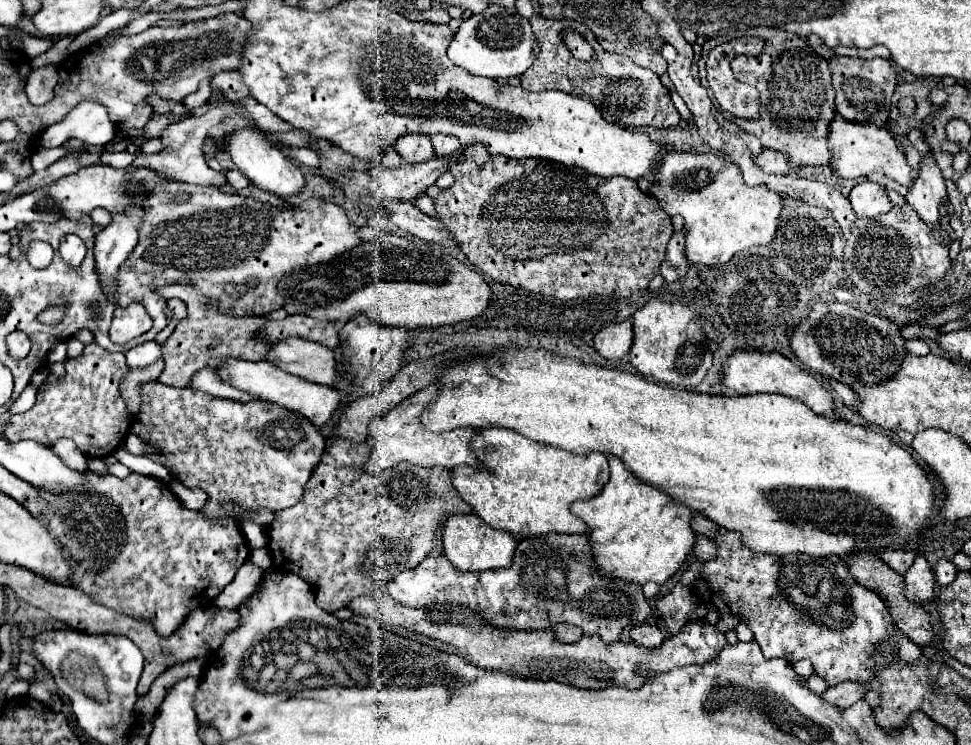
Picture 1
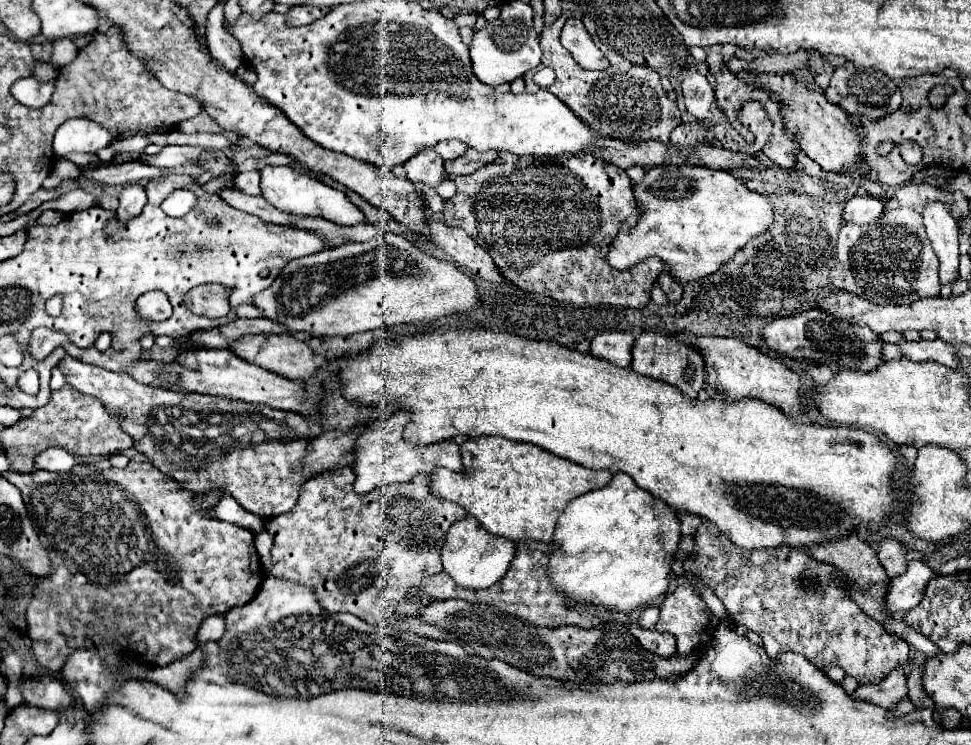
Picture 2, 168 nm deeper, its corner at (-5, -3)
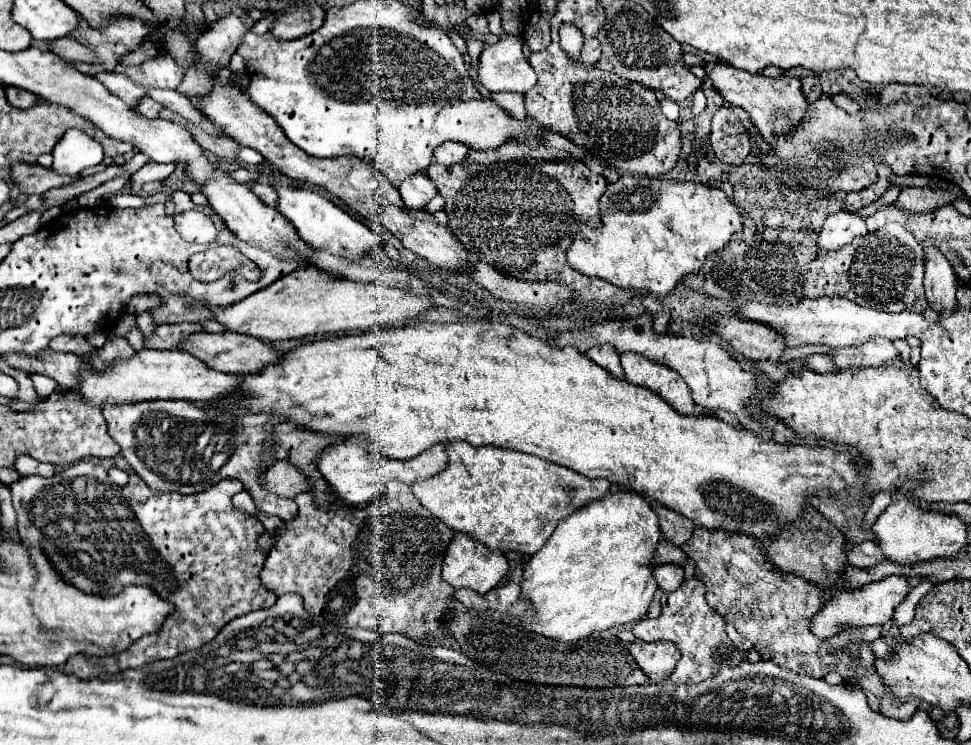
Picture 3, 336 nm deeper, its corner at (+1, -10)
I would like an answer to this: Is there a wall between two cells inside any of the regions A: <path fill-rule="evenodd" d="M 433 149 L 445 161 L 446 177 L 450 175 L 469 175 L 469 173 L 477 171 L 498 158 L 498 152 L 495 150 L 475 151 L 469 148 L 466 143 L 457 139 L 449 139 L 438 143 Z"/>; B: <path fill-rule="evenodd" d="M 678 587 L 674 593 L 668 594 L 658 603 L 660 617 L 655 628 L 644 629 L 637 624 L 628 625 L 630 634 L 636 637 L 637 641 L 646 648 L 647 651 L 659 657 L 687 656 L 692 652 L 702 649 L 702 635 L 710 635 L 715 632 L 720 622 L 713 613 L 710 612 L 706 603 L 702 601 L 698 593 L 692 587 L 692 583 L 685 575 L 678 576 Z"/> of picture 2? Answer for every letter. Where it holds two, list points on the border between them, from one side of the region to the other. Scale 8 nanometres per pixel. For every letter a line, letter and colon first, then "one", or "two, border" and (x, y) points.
A: two, border (468, 147), (459, 156), (445, 162)
B: two, border (655, 629), (669, 632), (673, 636), (676, 641), (677, 655)

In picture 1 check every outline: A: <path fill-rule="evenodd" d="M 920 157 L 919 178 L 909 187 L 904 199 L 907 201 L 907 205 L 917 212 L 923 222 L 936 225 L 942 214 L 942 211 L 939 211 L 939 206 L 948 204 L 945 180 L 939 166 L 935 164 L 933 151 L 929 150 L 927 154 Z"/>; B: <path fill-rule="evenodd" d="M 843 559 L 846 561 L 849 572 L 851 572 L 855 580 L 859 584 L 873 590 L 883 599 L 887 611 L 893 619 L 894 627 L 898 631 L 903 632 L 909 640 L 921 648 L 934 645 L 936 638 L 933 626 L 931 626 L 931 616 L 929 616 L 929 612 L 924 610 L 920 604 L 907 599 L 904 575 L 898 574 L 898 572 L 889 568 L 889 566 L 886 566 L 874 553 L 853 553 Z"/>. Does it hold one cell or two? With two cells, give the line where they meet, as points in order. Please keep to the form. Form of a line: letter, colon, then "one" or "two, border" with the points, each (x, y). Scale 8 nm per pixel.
A: one
B: one

